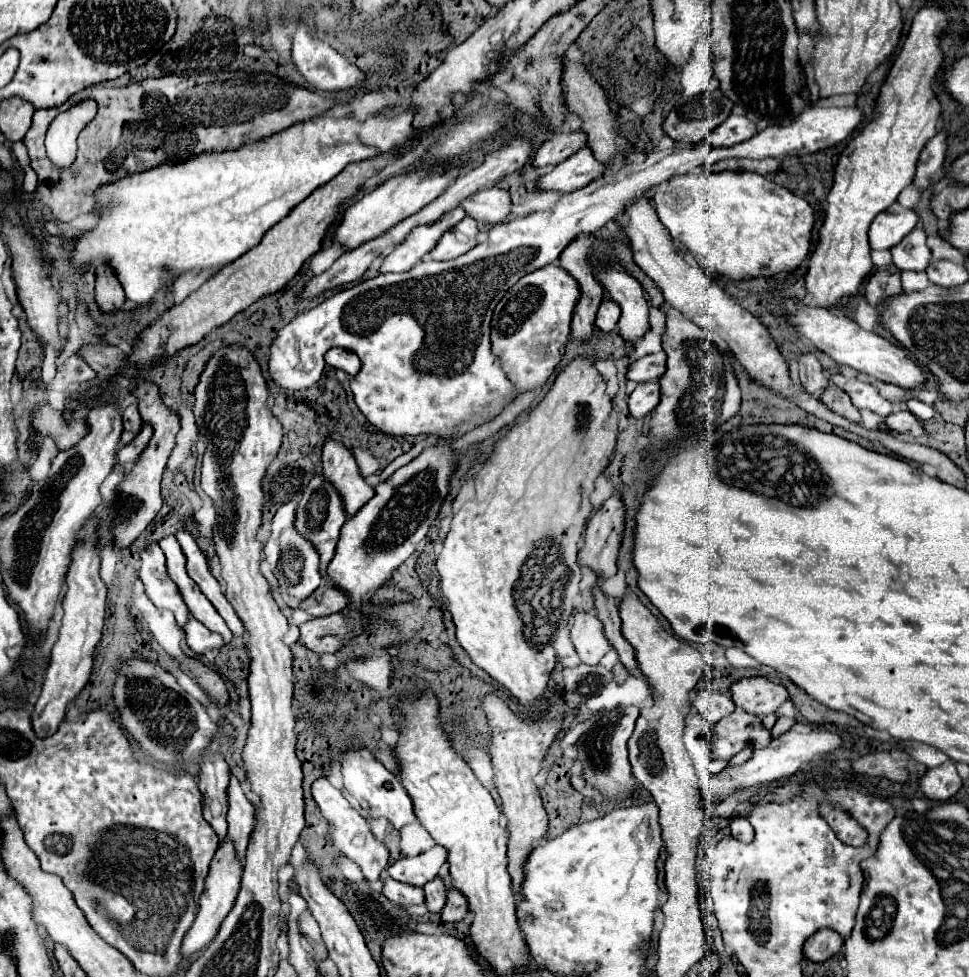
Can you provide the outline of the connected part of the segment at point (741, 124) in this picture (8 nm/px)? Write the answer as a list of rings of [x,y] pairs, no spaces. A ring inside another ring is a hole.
[[[731,114],[719,128],[715,128],[715,132],[707,136],[707,142],[713,146],[735,146],[739,142],[749,140],[755,134],[757,134],[755,122],[751,122],[747,116]]]

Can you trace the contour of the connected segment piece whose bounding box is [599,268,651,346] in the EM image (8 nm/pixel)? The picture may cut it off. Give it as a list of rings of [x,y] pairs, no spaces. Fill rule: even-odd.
[[[611,268],[611,272],[599,274],[599,280],[621,308],[621,338],[627,344],[635,346],[651,330],[649,302],[645,300],[641,284],[621,268]]]

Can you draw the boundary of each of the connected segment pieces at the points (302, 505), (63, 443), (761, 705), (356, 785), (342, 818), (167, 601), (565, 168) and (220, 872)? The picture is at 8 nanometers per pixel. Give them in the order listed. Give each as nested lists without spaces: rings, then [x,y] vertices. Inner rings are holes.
[[[317,472],[307,488],[303,490],[303,498],[299,502],[299,508],[297,508],[297,530],[313,542],[313,546],[317,548],[319,556],[321,556],[321,574],[323,578],[327,578],[325,574],[325,568],[327,564],[331,562],[331,556],[335,554],[335,546],[337,546],[337,540],[339,540],[339,530],[341,526],[345,524],[347,520],[347,514],[345,514],[345,508],[343,508],[343,496],[337,494],[337,488],[333,488],[333,484],[329,480],[323,480],[323,474]]]
[[[41,404],[33,416],[31,440],[37,450],[41,450],[45,438],[53,438],[57,450],[61,452],[75,446],[87,434],[87,420],[75,418],[75,412],[71,412],[71,424],[63,420],[63,412],[57,412],[49,404]]]
[[[763,676],[741,678],[731,686],[731,694],[737,708],[755,716],[773,714],[787,700],[787,690]]]
[[[349,752],[343,760],[343,782],[345,788],[359,800],[361,808],[365,808],[369,812],[369,818],[385,818],[395,830],[401,830],[403,826],[415,822],[415,814],[413,814],[413,804],[411,798],[407,794],[407,790],[403,788],[401,780],[391,774],[389,770],[385,770],[385,766],[377,760],[367,760],[363,758],[359,752]]]
[[[317,778],[317,780],[311,784],[311,796],[313,796],[313,800],[317,802],[317,806],[319,806],[319,810],[321,810],[321,816],[323,816],[323,818],[329,822],[329,826],[331,826],[329,840],[331,840],[331,844],[335,846],[335,850],[337,850],[339,854],[347,856],[349,860],[353,860],[353,862],[361,868],[361,872],[363,872],[363,876],[365,876],[367,880],[379,880],[381,870],[387,866],[389,852],[387,852],[387,848],[385,848],[383,844],[379,844],[379,842],[373,838],[373,834],[369,832],[369,826],[367,826],[365,818],[359,816],[359,814],[349,806],[349,802],[341,796],[341,792],[339,792],[337,788],[333,788],[333,786],[329,784],[329,780],[325,780],[325,778]]]
[[[149,544],[143,552],[141,552],[141,568],[139,568],[139,578],[145,586],[145,594],[147,598],[163,610],[171,610],[177,618],[177,624],[183,626],[187,622],[189,610],[185,608],[179,590],[175,586],[175,582],[167,576],[167,568],[165,568],[165,556],[159,548],[159,544]]]
[[[581,148],[565,162],[555,166],[551,172],[539,176],[537,190],[543,192],[573,192],[583,188],[591,180],[599,178],[605,172],[605,166],[595,160],[589,148]]]
[[[227,834],[227,840],[221,840],[219,846],[217,846],[217,852],[211,860],[211,872],[207,876],[207,884],[205,884],[205,890],[203,890],[203,896],[199,900],[199,914],[197,914],[197,920],[193,922],[191,930],[185,934],[183,938],[183,954],[185,956],[191,956],[195,952],[199,952],[201,948],[209,946],[209,942],[215,938],[217,930],[219,930],[219,924],[225,920],[225,916],[229,914],[229,910],[233,908],[235,904],[235,896],[239,892],[239,886],[241,886],[241,874],[243,874],[243,866],[241,866],[241,858],[237,856],[237,850],[235,850],[235,842],[231,840],[231,836]]]

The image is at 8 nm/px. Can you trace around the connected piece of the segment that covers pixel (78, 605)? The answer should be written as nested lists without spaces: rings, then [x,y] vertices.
[[[93,520],[83,528],[81,540],[73,550],[71,568],[67,572],[67,592],[63,598],[63,620],[59,630],[59,640],[51,652],[51,664],[47,668],[45,684],[33,712],[33,730],[37,736],[49,736],[57,730],[65,718],[65,706],[73,700],[87,684],[93,668],[93,650],[101,640],[103,616],[105,616],[105,594],[107,588],[99,578],[99,550],[95,544]]]

